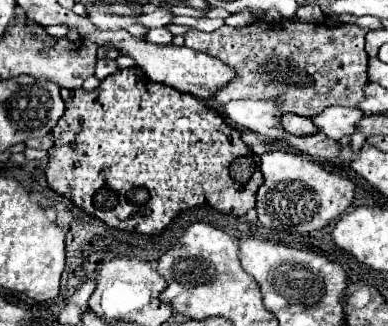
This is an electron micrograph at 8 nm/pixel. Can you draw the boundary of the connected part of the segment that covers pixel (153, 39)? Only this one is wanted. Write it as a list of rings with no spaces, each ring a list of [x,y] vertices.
[[[160,27],[160,29],[150,29],[150,31],[148,31],[148,41],[150,41],[150,43],[162,43],[162,45],[166,45],[166,43],[172,41],[172,33],[170,33],[168,29],[164,29],[164,27]]]

